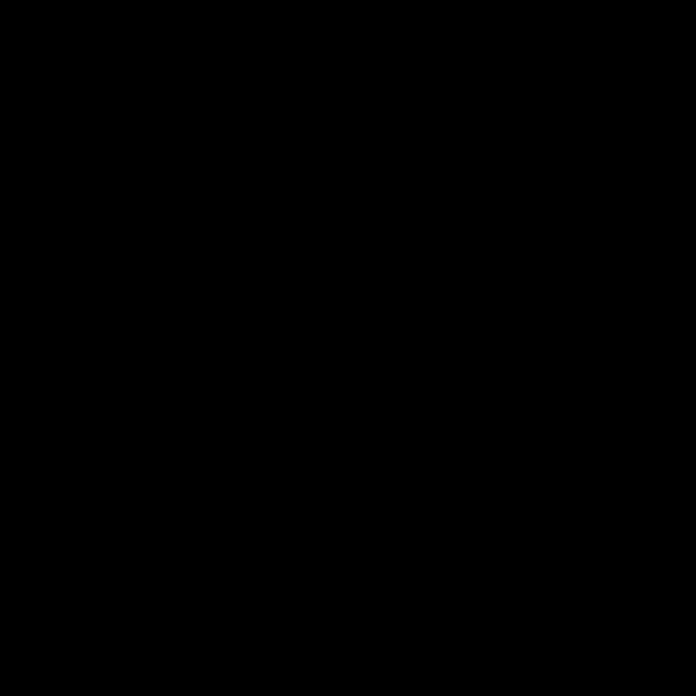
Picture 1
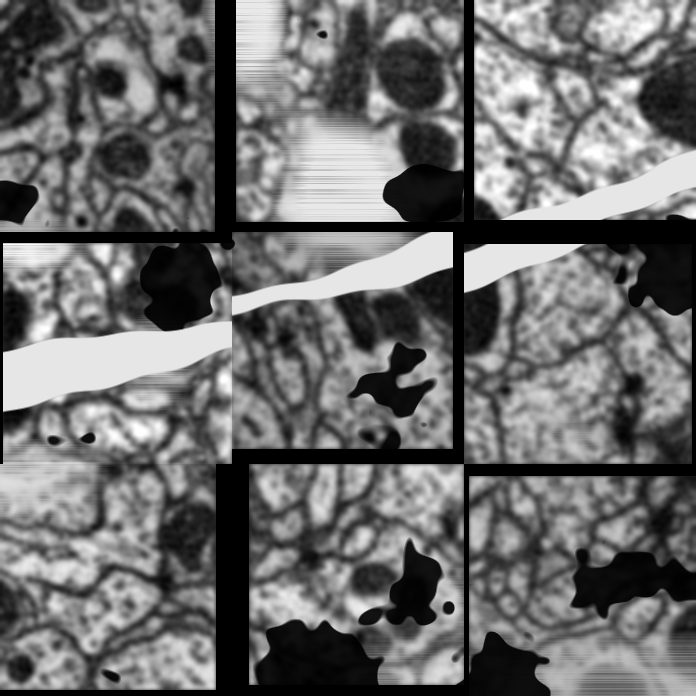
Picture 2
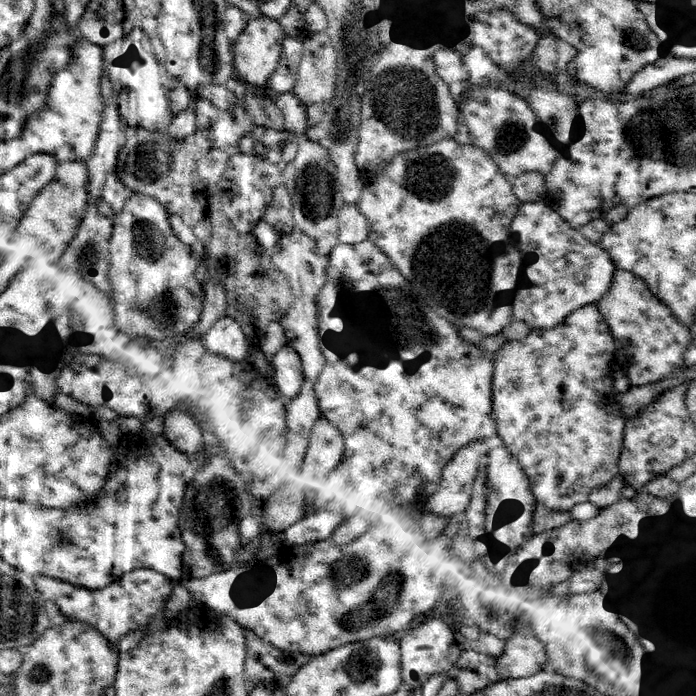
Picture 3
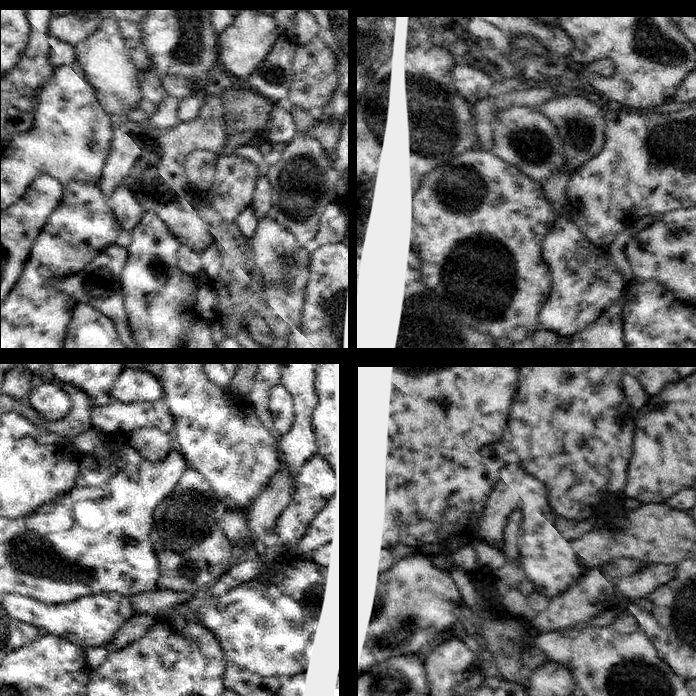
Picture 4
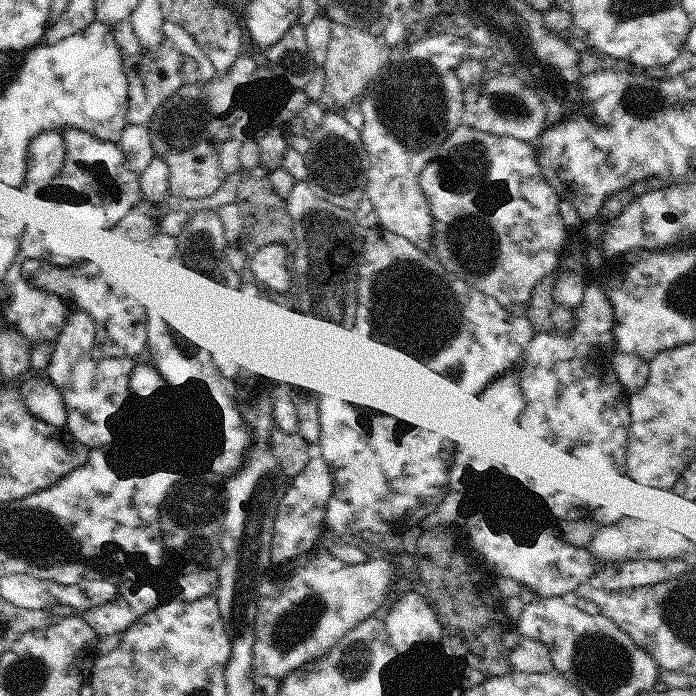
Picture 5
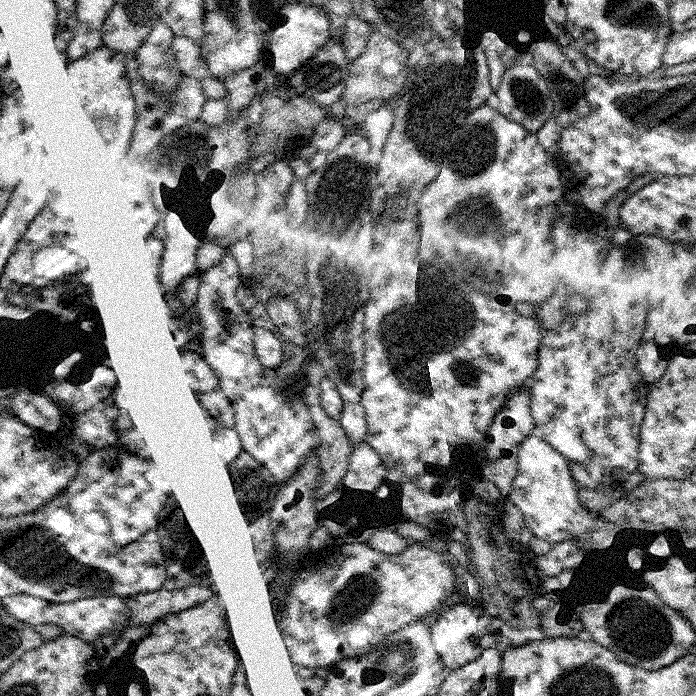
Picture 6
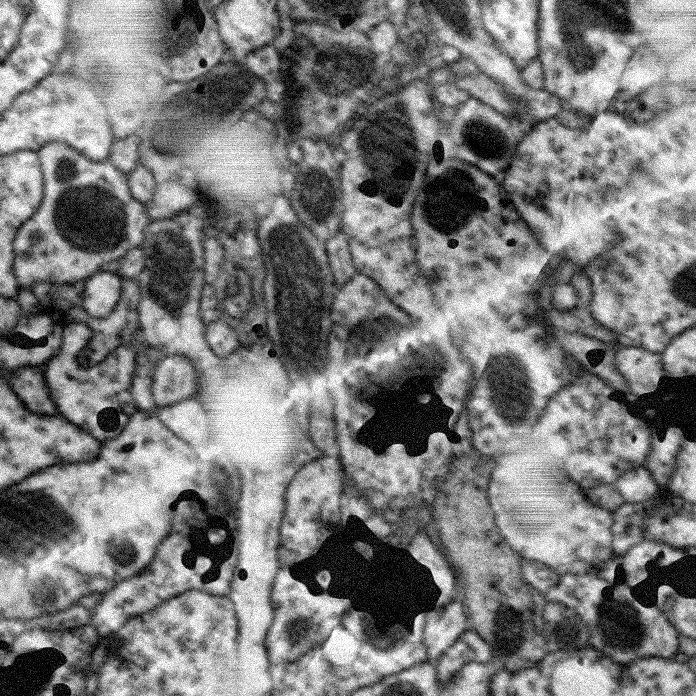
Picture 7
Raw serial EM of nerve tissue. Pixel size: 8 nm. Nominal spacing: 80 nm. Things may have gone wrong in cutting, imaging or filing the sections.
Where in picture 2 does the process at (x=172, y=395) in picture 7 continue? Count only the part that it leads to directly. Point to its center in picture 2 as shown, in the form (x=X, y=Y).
(x=153, y=400)

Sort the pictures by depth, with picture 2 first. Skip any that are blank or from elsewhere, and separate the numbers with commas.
2, 3, 4, 6, 5, 7

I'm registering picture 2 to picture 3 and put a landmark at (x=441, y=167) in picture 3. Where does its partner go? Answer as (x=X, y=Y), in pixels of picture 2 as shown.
(x=447, y=140)

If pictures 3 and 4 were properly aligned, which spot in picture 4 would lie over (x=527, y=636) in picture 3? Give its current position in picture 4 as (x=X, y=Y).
(x=550, y=663)

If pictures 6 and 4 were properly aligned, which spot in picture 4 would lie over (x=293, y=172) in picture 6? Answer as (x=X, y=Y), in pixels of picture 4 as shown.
(x=253, y=161)

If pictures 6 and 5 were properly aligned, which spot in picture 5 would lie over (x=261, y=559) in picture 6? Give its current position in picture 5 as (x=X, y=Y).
(x=219, y=568)

